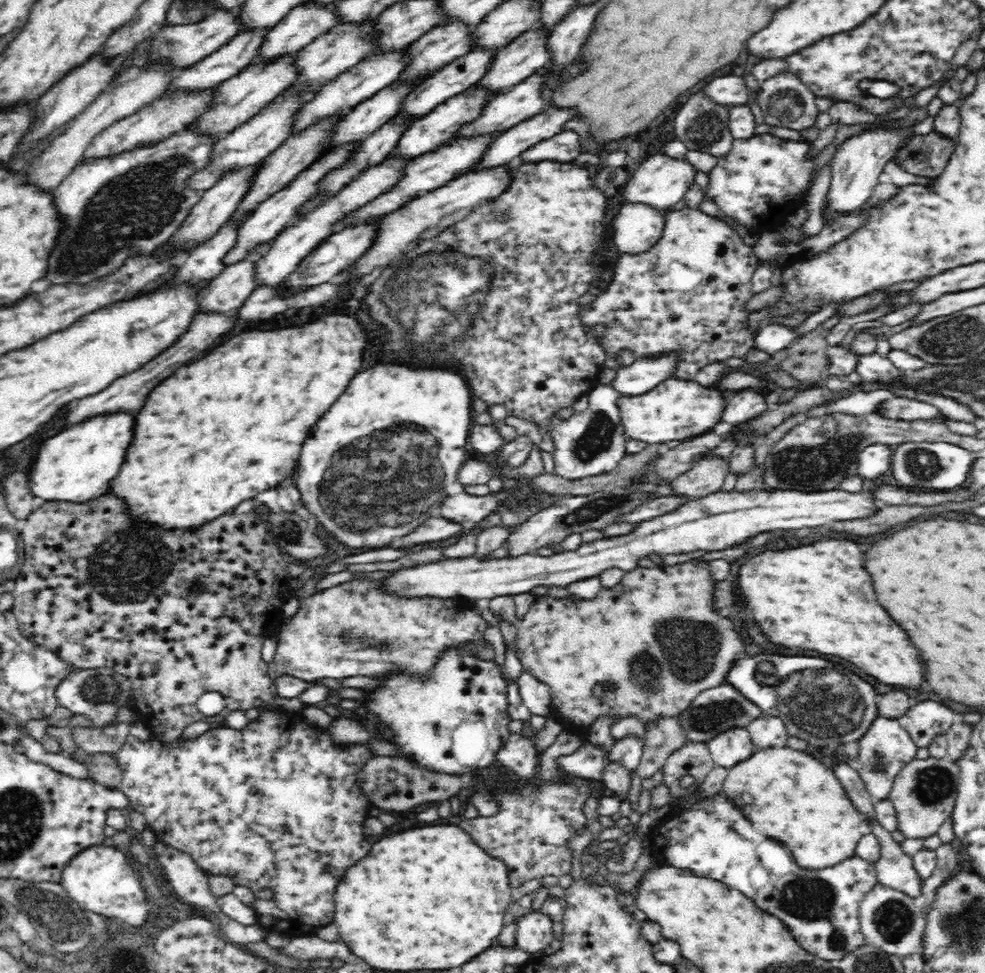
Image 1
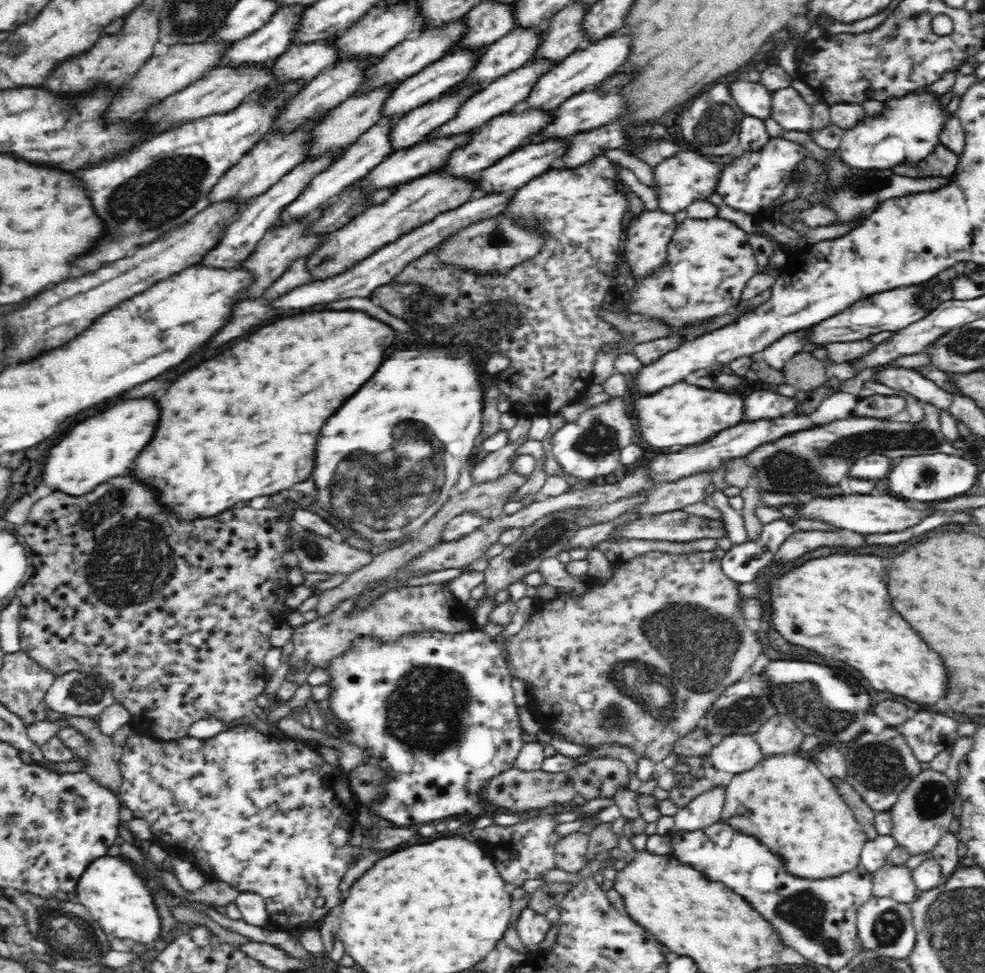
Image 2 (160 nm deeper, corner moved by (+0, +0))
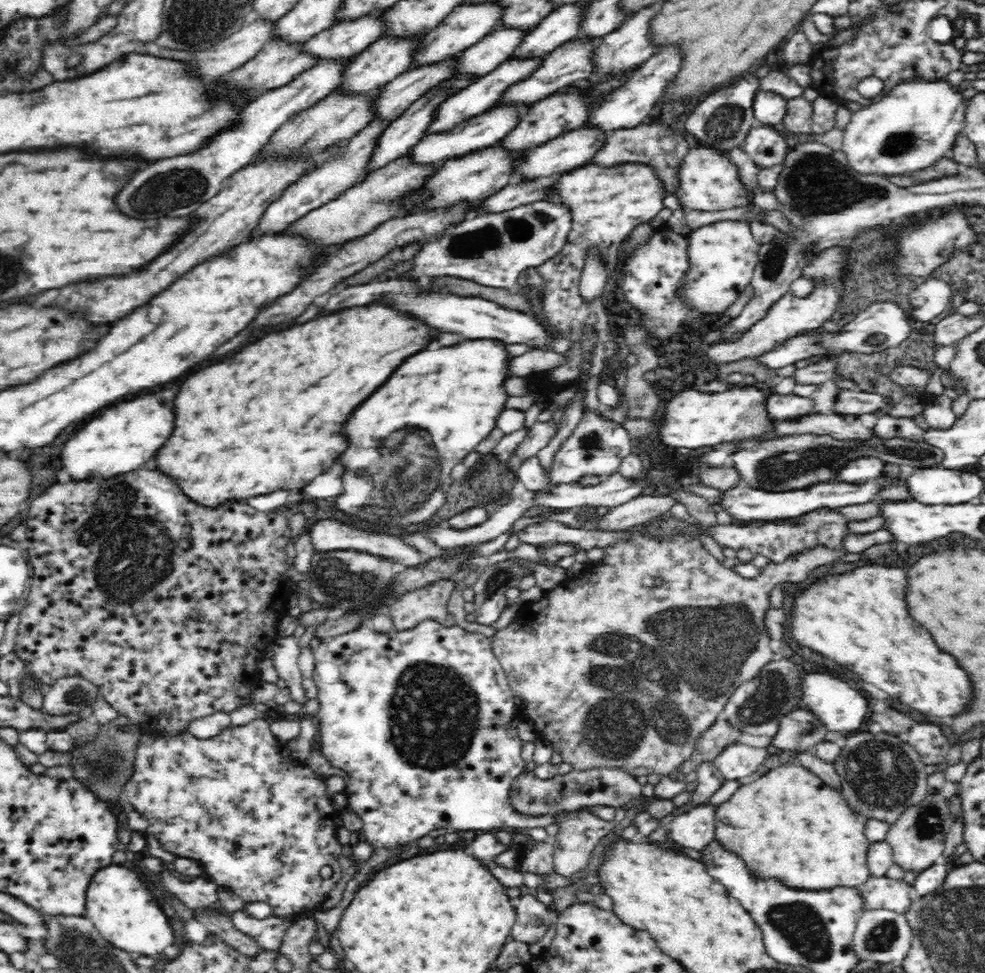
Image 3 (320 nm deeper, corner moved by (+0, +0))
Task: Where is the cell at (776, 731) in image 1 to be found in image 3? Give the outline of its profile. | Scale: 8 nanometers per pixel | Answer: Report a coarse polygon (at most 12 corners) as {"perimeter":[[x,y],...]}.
{"perimeter":[[811,712],[782,716],[770,745],[796,754],[825,740]]}

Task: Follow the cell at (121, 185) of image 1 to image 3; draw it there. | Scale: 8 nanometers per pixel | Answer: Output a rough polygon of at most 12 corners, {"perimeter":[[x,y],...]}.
{"perimeter":[[318,61],[242,105],[192,154],[134,170],[112,198],[134,220],[184,218],[275,130],[339,83]]}

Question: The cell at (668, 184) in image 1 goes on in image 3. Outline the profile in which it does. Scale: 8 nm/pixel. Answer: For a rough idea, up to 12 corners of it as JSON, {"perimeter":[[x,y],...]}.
{"perimeter":[[714,148],[677,164],[682,210],[748,206],[738,168]]}

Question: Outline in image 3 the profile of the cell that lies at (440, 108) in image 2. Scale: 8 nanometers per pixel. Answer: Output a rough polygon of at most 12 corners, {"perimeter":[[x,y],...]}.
{"perimeter":[[542,58],[508,59],[437,104],[423,134],[490,110]]}

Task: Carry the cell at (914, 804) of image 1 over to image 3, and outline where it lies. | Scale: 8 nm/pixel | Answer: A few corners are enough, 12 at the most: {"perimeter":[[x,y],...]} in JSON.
{"perimeter":[[929,790],[885,839],[894,862],[920,874],[941,861],[955,821],[950,797]]}

